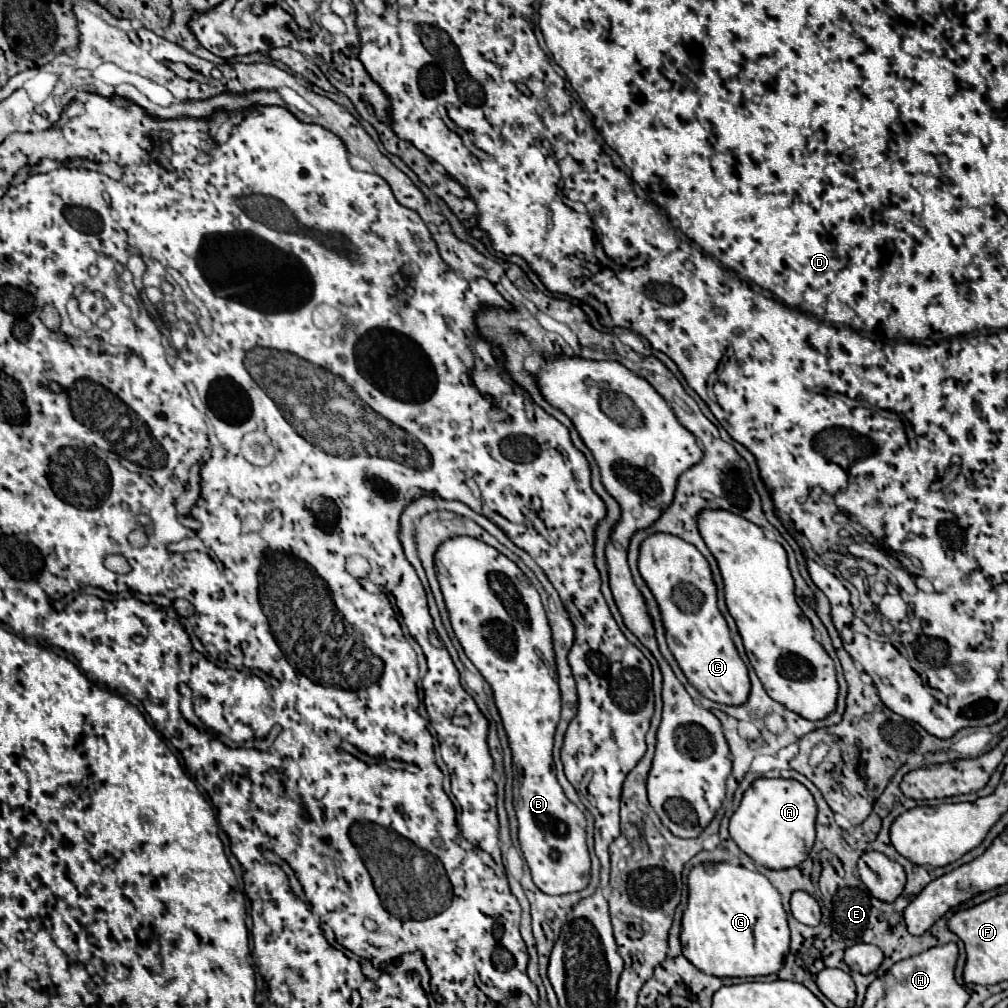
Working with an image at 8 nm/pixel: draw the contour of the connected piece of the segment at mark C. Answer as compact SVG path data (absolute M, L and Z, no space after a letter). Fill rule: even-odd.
M656 533L642 543L638 569L660 605L668 647L688 683L714 703L744 705L750 695L748 669L738 655L726 619L718 609L716 585L706 557L694 549L694 545L686 545L680 537Z

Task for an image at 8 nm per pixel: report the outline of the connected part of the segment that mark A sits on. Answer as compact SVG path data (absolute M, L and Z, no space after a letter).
M756 779L730 819L730 837L756 863L766 869L800 865L816 839L816 803L810 791L794 779Z

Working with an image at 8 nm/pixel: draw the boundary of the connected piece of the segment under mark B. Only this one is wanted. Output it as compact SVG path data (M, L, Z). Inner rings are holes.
M454 537L454 541L446 541L446 545L438 549L434 563L436 563L436 575L444 593L444 601L450 613L454 633L460 645L464 647L468 659L490 683L494 691L494 703L500 711L504 729L508 733L508 741L512 749L512 765L514 765L514 809L520 823L518 839L520 839L524 859L530 867L532 881L546 895L564 895L564 893L582 891L590 883L586 817L574 803L566 799L554 775L552 745L554 745L554 731L560 721L560 689L558 689L558 679L552 673L552 667L556 667L552 631L550 631L540 595L530 585L526 575L516 567L516 563L512 563L508 557L498 553L494 547L482 545L482 541L474 541L472 537ZM492 621L510 625L514 631L514 637L508 637L508 639L504 637L504 643L492 643L490 637L484 637L486 635L484 627Z

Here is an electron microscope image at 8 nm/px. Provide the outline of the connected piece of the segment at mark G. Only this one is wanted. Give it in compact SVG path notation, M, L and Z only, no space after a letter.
M704 863L688 875L688 907L682 915L682 951L686 959L706 975L714 977L758 977L778 973L790 949L790 931L780 893L758 871L730 863Z

